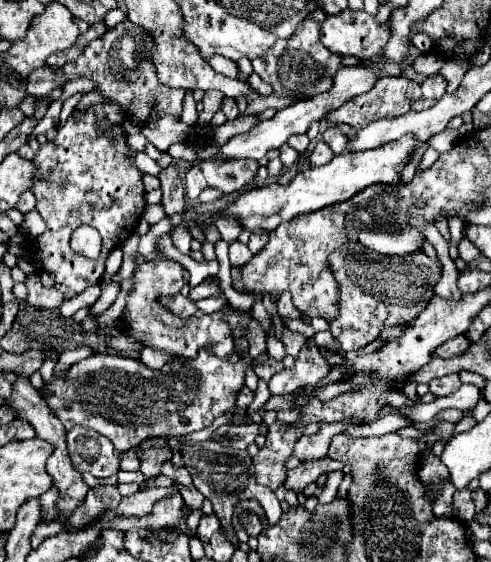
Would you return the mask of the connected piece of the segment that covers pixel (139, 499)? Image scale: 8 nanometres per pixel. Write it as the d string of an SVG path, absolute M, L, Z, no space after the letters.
M147 488L147 490L139 490L137 494L123 498L121 504L115 508L115 514L119 516L147 516L151 514L151 508L157 500L175 494L175 488Z

